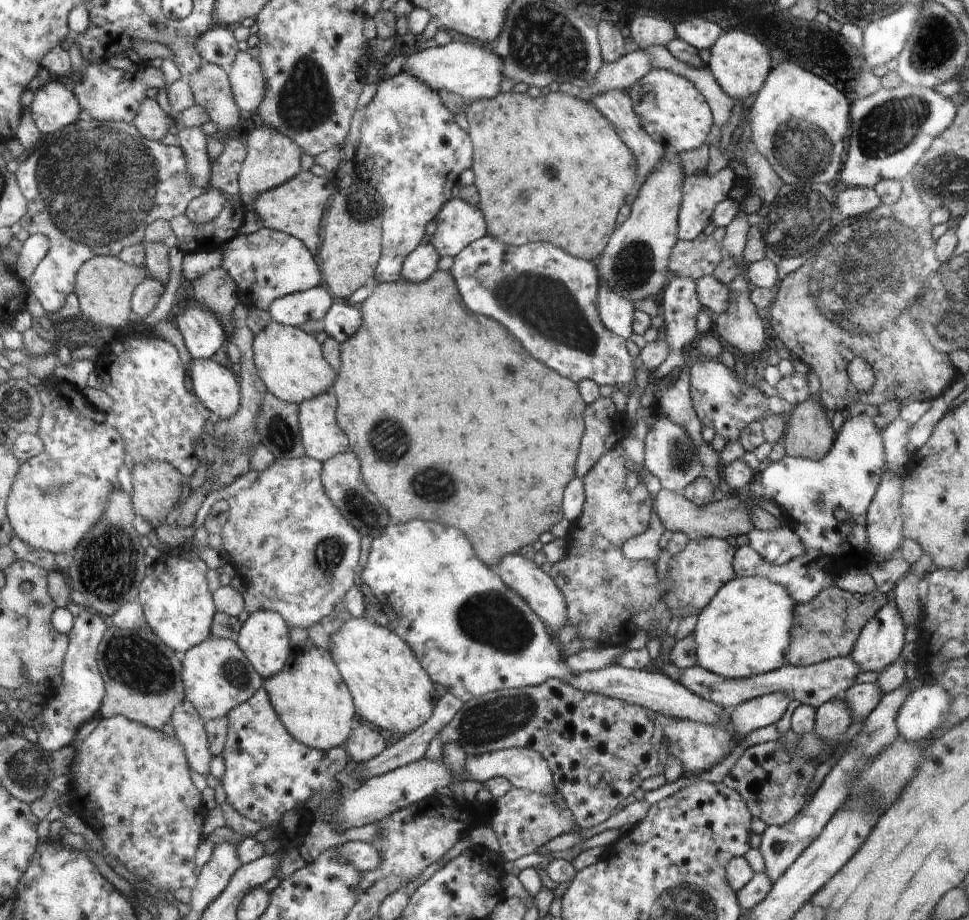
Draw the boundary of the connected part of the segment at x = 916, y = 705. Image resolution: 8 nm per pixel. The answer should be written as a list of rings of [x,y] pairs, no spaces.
[[[925,683],[920,688],[910,692],[904,704],[897,712],[895,720],[899,734],[905,739],[918,742],[922,738],[929,738],[932,731],[941,726],[943,718],[949,709],[949,698],[943,688],[937,684]]]

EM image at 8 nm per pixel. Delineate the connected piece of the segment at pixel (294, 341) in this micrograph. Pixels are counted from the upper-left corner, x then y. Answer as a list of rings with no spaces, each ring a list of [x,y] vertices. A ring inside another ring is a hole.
[[[270,321],[264,330],[255,334],[253,340],[254,362],[262,382],[276,398],[300,404],[326,393],[332,382],[332,366],[324,360],[316,337],[300,327]]]

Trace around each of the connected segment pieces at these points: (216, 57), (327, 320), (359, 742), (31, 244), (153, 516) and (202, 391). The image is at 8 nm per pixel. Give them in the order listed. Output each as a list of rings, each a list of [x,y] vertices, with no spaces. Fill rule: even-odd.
[[[218,24],[198,37],[193,45],[201,52],[204,62],[219,64],[230,71],[238,52],[237,42],[232,28]]]
[[[344,300],[334,301],[323,318],[327,336],[332,337],[339,345],[354,336],[361,324],[362,313],[359,305],[351,305]]]
[[[356,724],[349,739],[347,745],[356,765],[376,757],[387,747],[380,732],[370,728],[368,724]]]
[[[44,233],[31,235],[24,242],[23,249],[15,265],[19,277],[24,282],[29,282],[32,272],[36,272],[38,264],[48,256],[52,243],[52,239]]]
[[[166,461],[136,464],[133,479],[135,510],[156,528],[166,522],[166,506],[170,506],[168,502],[176,504],[187,494],[187,488],[182,483],[182,471]]]
[[[193,359],[190,369],[195,393],[222,419],[231,419],[241,406],[241,388],[234,371],[216,360]]]

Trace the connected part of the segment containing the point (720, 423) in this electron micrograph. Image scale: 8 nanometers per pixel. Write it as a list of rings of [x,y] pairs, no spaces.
[[[720,358],[696,359],[689,373],[691,399],[701,426],[712,426],[716,434],[729,442],[737,440],[748,424],[762,420],[766,410],[765,394],[750,388],[745,380],[740,381],[735,370],[727,368]]]

